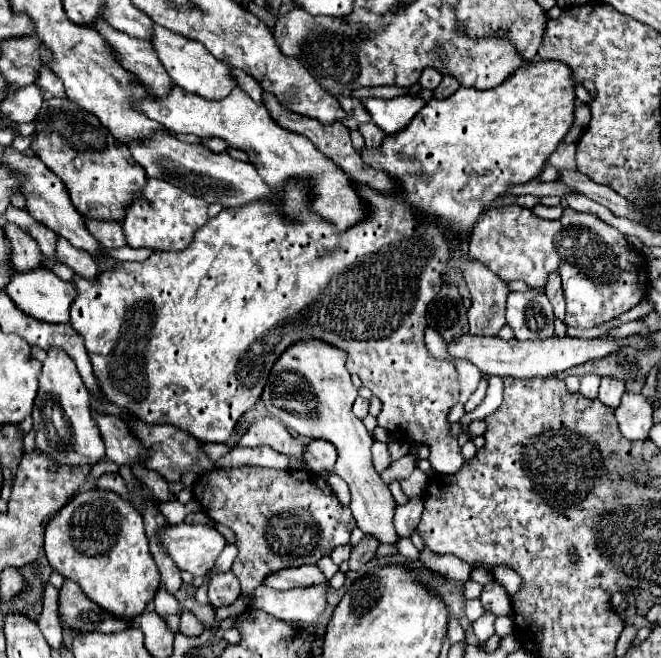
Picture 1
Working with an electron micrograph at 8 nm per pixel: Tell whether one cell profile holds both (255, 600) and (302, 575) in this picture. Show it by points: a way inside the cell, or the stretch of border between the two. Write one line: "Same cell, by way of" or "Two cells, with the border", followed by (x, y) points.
Two cells, with the border (263, 585), (273, 588), (273, 590), (285, 591), (291, 588), (304, 588), (328, 583)

